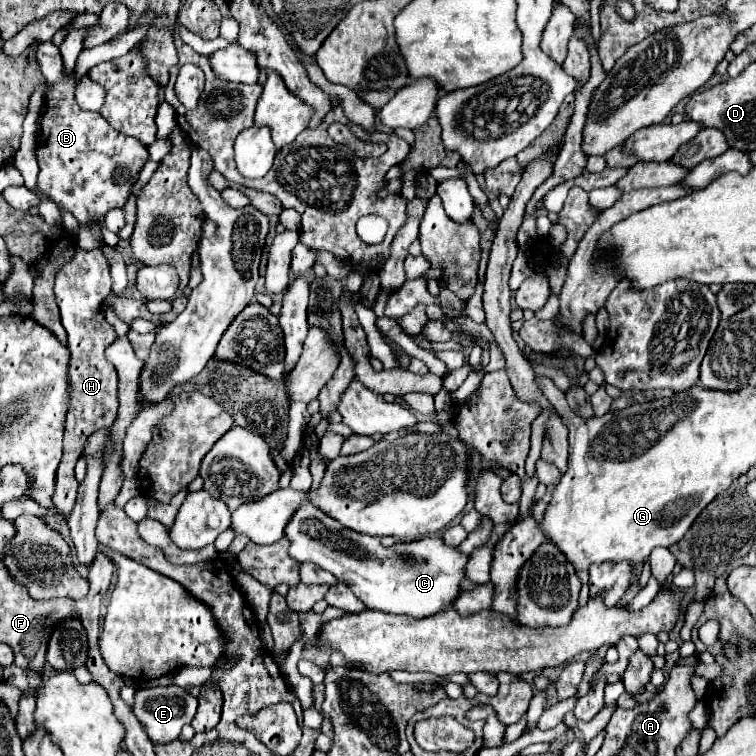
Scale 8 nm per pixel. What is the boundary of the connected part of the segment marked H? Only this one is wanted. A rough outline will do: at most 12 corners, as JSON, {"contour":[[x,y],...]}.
{"contour":[[77,247],[55,295],[71,353],[63,457],[53,501],[69,515],[75,463],[113,425],[119,379],[101,251]]}

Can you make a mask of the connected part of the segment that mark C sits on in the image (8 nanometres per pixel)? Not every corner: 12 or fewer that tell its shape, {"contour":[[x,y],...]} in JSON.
{"contour":[[303,503],[289,555],[369,607],[427,617],[459,595],[467,555],[395,543]]}

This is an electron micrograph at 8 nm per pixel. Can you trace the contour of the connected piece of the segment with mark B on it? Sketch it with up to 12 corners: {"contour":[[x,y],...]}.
{"contour":[[59,48],[36,58],[51,89],[37,145],[39,189],[81,225],[123,207],[147,147],[79,109]]}

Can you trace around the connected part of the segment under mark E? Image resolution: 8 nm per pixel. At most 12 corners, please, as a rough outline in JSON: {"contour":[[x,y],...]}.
{"contour":[[141,687],[133,715],[153,745],[179,737],[197,699],[183,687]]}

